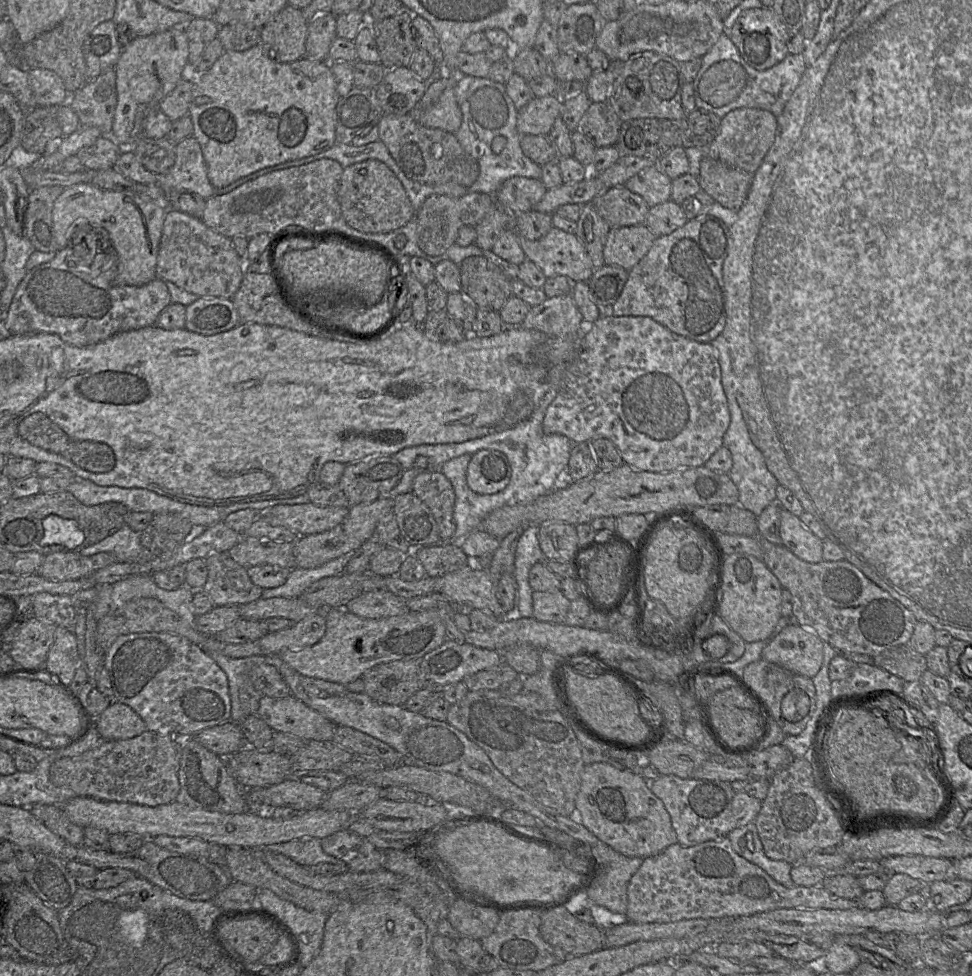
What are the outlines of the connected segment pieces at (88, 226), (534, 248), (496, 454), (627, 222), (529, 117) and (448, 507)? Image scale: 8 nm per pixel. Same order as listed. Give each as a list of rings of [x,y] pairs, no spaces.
[[[92,183],[76,184],[64,188],[54,203],[52,219],[55,240],[58,249],[64,249],[73,245],[81,232],[94,231],[99,236],[101,230],[98,227],[103,227],[116,254],[114,285],[143,286],[157,278],[157,256],[168,209],[133,193],[105,190]]]
[[[552,227],[538,240],[518,235],[518,241],[526,258],[536,264],[547,278],[565,276],[572,283],[587,282],[595,270],[576,234]]]
[[[482,449],[471,456],[466,479],[478,494],[493,494],[505,489],[511,478],[507,457],[500,451]]]
[[[625,186],[609,188],[591,202],[610,228],[645,224],[650,207]]]
[[[557,94],[534,97],[518,111],[517,129],[521,135],[549,134],[562,108],[563,100]]]
[[[422,472],[416,476],[412,491],[430,509],[439,529],[440,540],[450,541],[455,532],[455,492],[441,472]]]

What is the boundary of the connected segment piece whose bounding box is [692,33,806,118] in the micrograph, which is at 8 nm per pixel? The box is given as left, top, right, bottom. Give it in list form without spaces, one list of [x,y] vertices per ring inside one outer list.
[[[723,33],[711,49],[701,57],[701,68],[692,81],[695,102],[698,109],[710,111],[720,118],[739,108],[759,108],[770,111],[777,118],[782,114],[786,103],[798,87],[806,69],[803,53],[788,54],[786,58],[770,69],[759,71],[748,65],[727,34]]]

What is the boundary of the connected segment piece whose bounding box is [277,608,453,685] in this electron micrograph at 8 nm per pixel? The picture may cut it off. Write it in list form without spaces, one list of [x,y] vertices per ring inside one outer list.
[[[333,608],[333,609],[326,609],[326,631],[324,636],[321,638],[319,642],[312,646],[306,646],[301,649],[294,649],[294,650],[285,650],[280,653],[277,657],[279,660],[284,662],[290,668],[293,668],[300,674],[312,678],[327,680],[330,682],[335,682],[339,684],[346,685],[350,682],[355,681],[356,679],[360,678],[367,670],[371,669],[375,665],[395,661],[395,660],[419,660],[428,652],[438,648],[443,644],[445,641],[445,624],[443,622],[443,613],[452,613],[453,611],[440,611],[436,609],[429,609],[425,611],[409,611],[402,615],[397,616],[390,616],[381,619],[367,619],[362,618],[359,616],[354,615],[353,613],[347,611],[344,608]]]

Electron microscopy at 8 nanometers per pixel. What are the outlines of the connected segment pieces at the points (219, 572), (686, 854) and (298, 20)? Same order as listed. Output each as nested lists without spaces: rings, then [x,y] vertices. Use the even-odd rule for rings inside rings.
[[[228,552],[211,554],[205,559],[205,562],[208,577],[202,590],[215,606],[242,606],[261,598],[264,589],[251,581],[247,568],[235,562]]]
[[[727,836],[690,847],[672,844],[658,855],[645,858],[628,883],[627,897],[625,918],[636,924],[672,923],[691,919],[732,919],[777,909],[846,910],[862,907],[859,900],[840,898],[823,886],[786,888],[763,869],[738,855]]]
[[[288,5],[261,28],[261,43],[278,63],[295,62],[306,55],[309,22],[302,10]]]

